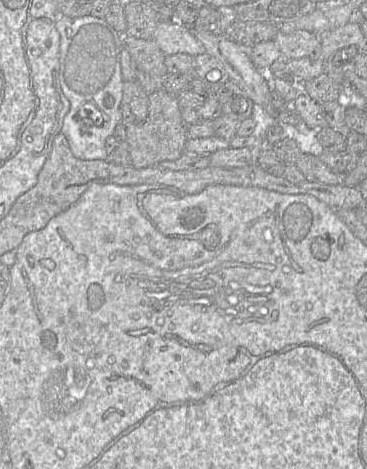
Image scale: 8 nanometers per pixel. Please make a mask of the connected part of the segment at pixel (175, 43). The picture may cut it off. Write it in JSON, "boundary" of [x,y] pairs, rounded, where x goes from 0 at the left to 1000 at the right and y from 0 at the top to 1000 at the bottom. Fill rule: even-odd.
{"boundary":[[[433,47],[417,85],[450,117],[482,113],[537,122],[559,113],[553,94],[537,83],[520,58],[490,47]]]}

